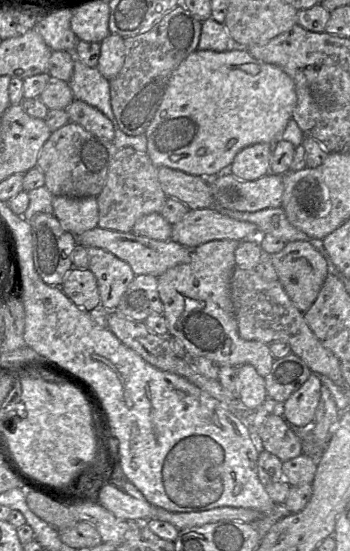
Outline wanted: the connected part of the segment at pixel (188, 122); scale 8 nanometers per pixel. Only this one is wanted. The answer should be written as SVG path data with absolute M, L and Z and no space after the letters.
M233 45L233 48L225 52L215 52L211 50L191 53L183 60L169 78L163 99L157 109L153 120L146 129L144 135L147 138L147 152L150 160L156 167L169 167L175 170L181 170L185 173L195 176L212 179L223 172L228 171L237 153L243 148L256 143L275 144L283 134L289 120L293 117L293 111L297 103L294 81L279 67L262 62L254 58L247 47Z

